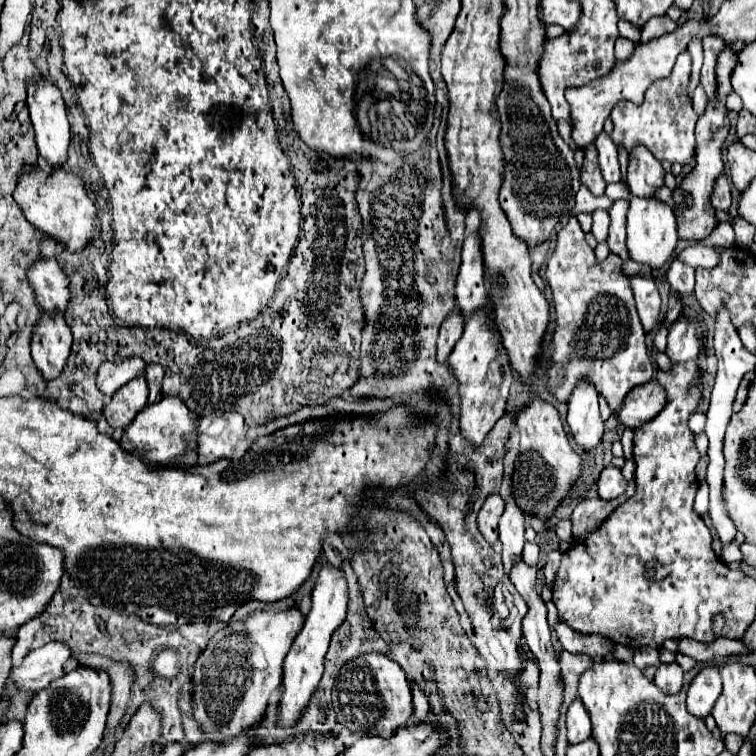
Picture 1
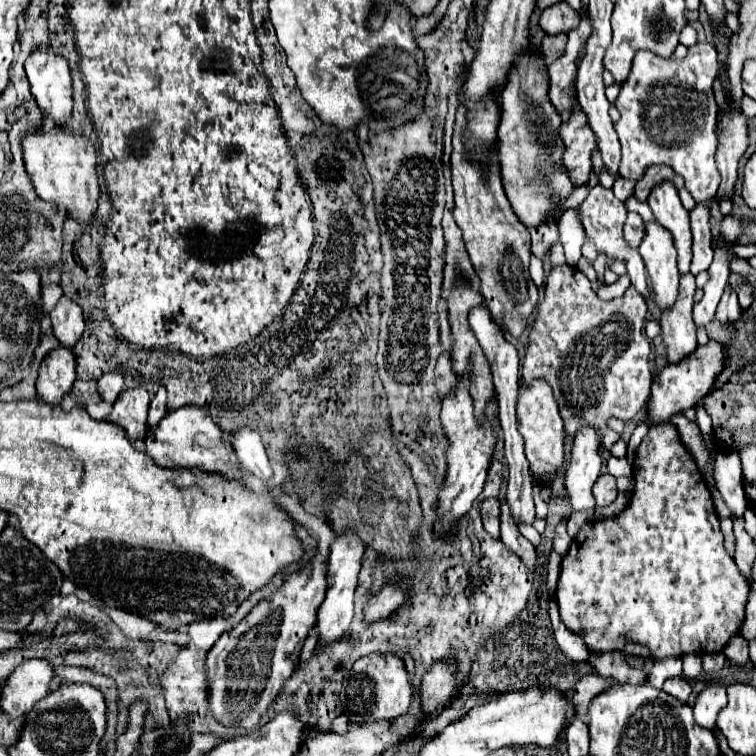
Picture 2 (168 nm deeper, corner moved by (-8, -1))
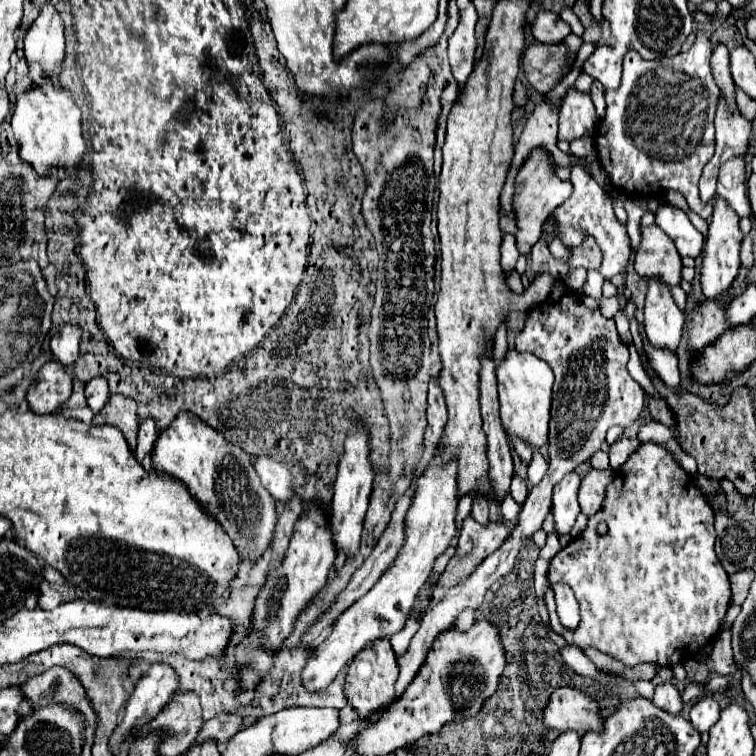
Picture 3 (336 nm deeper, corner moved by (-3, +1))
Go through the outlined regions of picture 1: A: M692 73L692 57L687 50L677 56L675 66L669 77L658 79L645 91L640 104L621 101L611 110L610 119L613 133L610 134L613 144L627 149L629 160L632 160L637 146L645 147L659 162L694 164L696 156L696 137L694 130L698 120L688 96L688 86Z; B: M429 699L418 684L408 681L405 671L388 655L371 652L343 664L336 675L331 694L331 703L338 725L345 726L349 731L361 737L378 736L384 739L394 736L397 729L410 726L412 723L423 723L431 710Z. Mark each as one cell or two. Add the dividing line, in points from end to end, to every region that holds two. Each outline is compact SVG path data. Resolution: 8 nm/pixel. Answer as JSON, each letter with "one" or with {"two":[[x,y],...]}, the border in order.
{"A":"one","B":{"two":[[411,683],[409,685],[413,709],[412,719],[414,721]]}}

